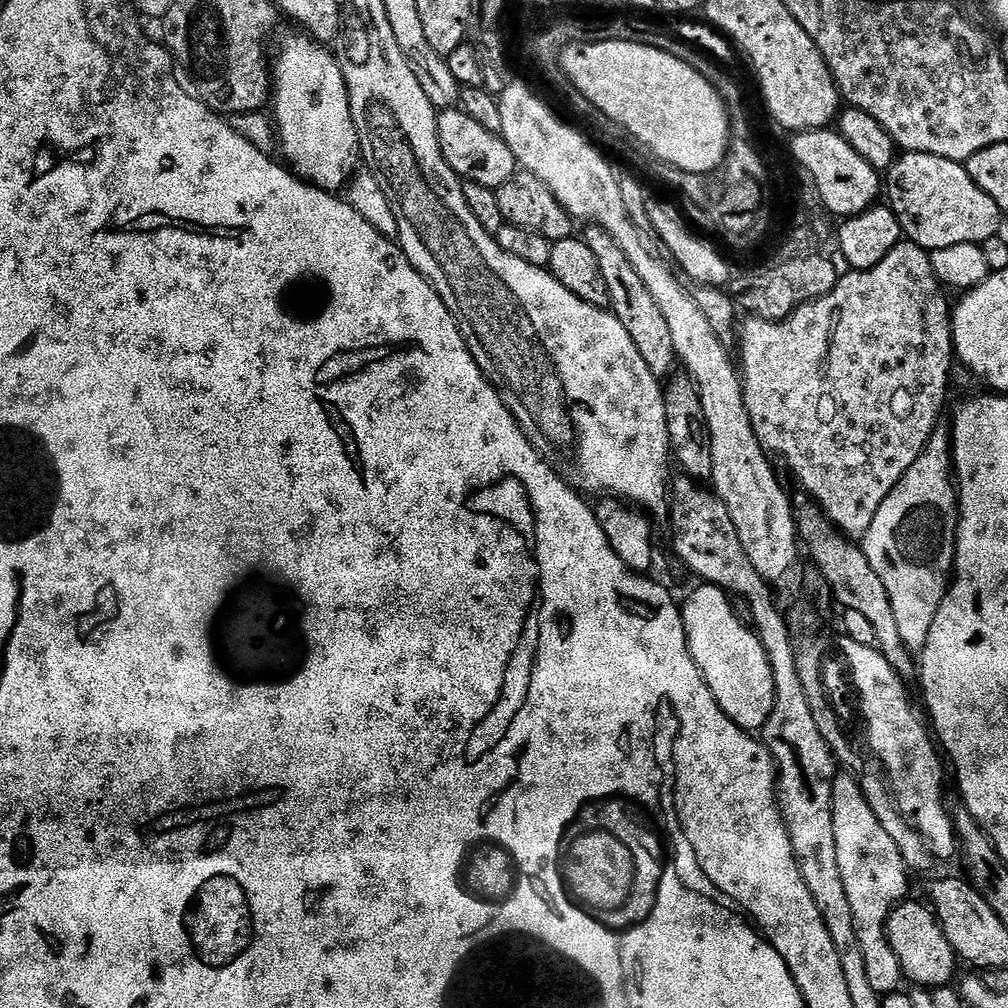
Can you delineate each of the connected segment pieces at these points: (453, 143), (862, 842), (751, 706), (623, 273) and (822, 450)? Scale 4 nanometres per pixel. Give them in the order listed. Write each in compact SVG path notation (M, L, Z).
M459 107L443 109L437 115L436 125L442 154L461 181L478 182L482 186L495 190L516 175L518 165L504 137L486 130L485 126L479 125Z
M840 774L832 781L832 813L838 870L842 870L846 898L850 900L850 910L854 914L854 930L858 934L858 946L862 948L862 959L866 962L866 978L870 978L870 986L874 986L881 997L890 996L901 991L904 971L888 941L888 915L909 895L910 870L904 864L902 854L898 854L894 838L886 834L882 822L867 804L856 776Z
M697 583L697 588L688 596L688 601L683 601L682 611L684 613L684 629L686 630L686 638L688 639L688 649L694 658L694 662L698 666L700 673L704 675L704 681L708 683L708 689L714 694L714 698L718 702L718 706L722 706L722 710L732 719L739 728L743 728L746 732L755 733L757 730L763 729L766 718L770 718L770 710L774 710L774 672L770 670L770 658L766 654L766 650L762 646L759 636L745 621L739 620L730 610L729 593L715 588L713 584Z
M595 226L585 229L582 238L586 246L590 246L594 258L598 258L598 270L602 270L602 279L606 282L612 315L618 318L618 322L622 322L622 326L626 326L626 334L630 334L634 346L638 346L638 354L642 354L646 366L650 366L650 374L654 374L656 380L667 381L673 375L672 367L677 367L678 361L674 350L674 337L670 335L670 326L666 323L666 317L658 307L658 302L654 302L654 297L650 290L646 290L642 278L638 278L638 270L630 266L622 246L618 246L618 242L614 242L614 238L610 238L606 230Z
M901 242L898 246L894 246L894 250L890 250L890 254L886 254L886 258L882 258L882 262L878 262L878 266L874 266L870 270L848 270L837 279L834 290L830 290L830 294L826 294L817 300L811 300L809 304L803 304L801 308L797 308L795 312L791 312L786 319L778 320L757 320L748 318L739 325L738 340L740 336L740 356L738 352L738 371L740 379L744 381L744 401L746 402L746 410L748 417L752 423L754 434L758 438L758 442L764 447L765 452L773 457L780 456L780 460L786 467L792 471L792 476L805 488L807 495L811 497L817 508L824 513L829 524L833 528L839 530L845 537L862 538L870 530L870 522L874 522L874 514L878 514L878 506L882 506L882 502L886 502L886 498L890 494L890 490L902 478L902 474L906 474L906 470L910 470L910 466L914 466L914 462L922 454L922 450L927 446L928 440L932 437L932 433L937 431L938 424L936 422L940 418L940 411L944 408L944 399L948 396L948 379L952 376L952 364L954 365L954 353L952 350L952 313L950 311L950 300L946 295L945 289L942 287L940 280L934 274L932 266L932 258L924 249L911 242Z

